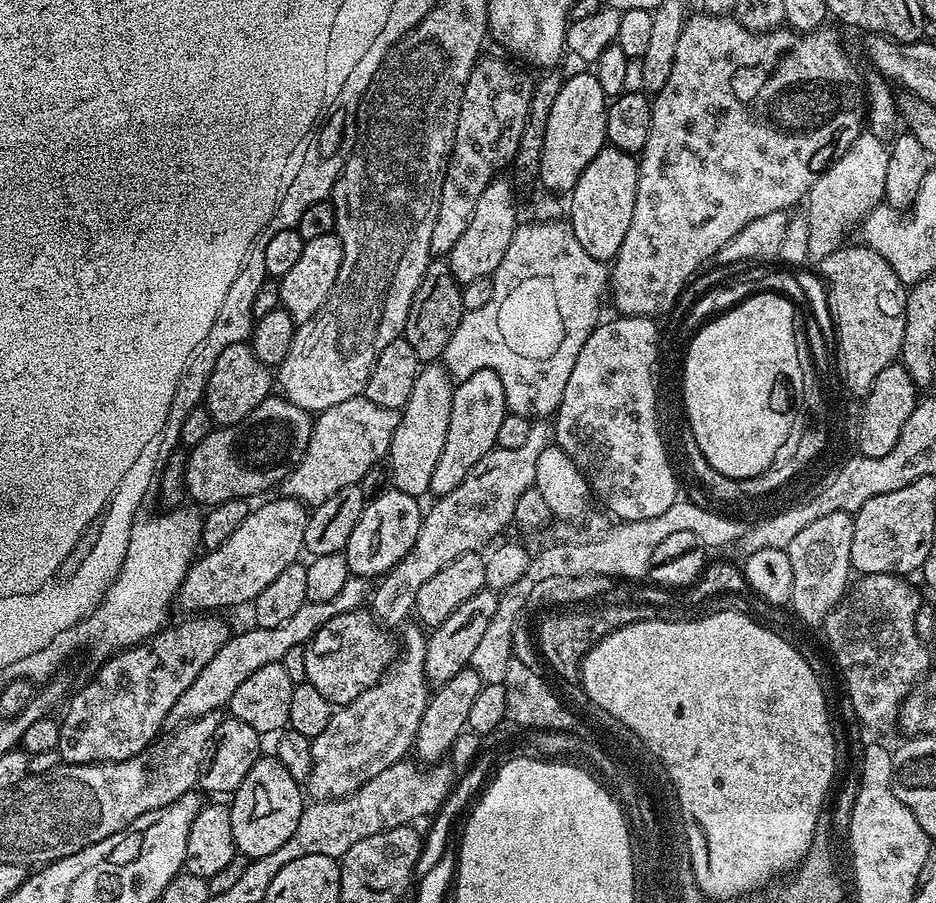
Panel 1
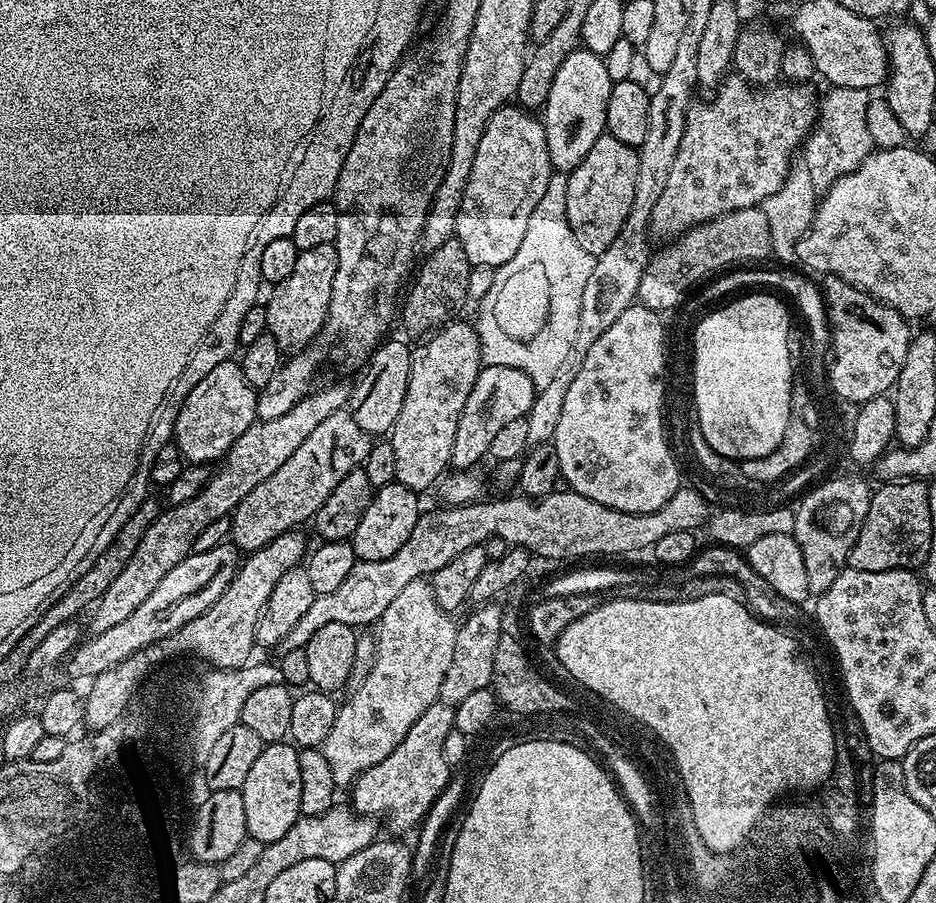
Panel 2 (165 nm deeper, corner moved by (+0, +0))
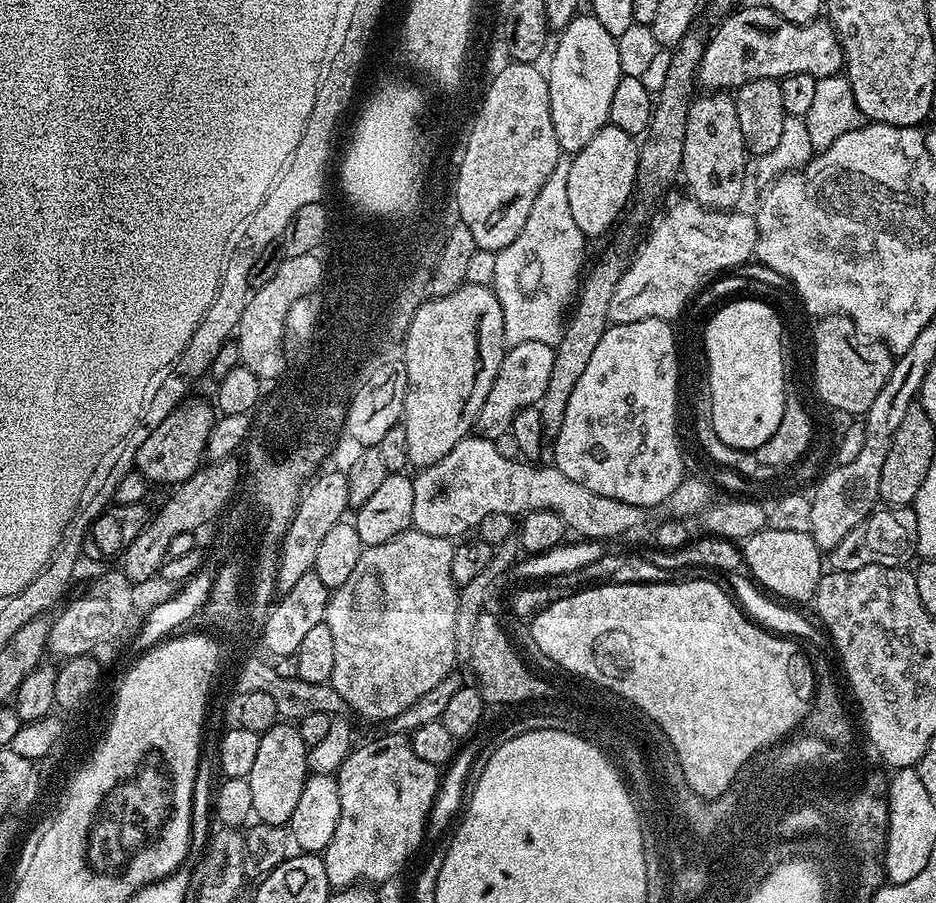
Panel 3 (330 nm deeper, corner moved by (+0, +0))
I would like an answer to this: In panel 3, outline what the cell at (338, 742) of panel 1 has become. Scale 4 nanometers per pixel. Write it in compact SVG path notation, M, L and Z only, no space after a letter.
M409 530L398 534L394 538L390 538L390 542L382 542L381 544L370 544L364 549L364 553L358 558L358 566L354 566L354 571L350 574L350 579L342 582L342 586L335 589L329 595L328 609L324 615L324 623L330 626L330 635L334 638L334 670L330 685L345 700L347 707L364 720L381 720L387 722L393 720L398 714L402 714L402 710L406 710L406 706L414 706L414 702L418 702L418 698L422 698L422 694L434 690L434 686L438 686L438 682L442 682L442 678L446 678L453 671L452 668L458 663L455 644L455 614L458 586L452 580L450 574L450 562L454 559L454 550L456 544L446 536L431 536L430 534L422 534L415 530Z

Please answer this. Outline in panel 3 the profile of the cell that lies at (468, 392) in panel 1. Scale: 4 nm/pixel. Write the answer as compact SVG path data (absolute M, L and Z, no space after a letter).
M522 342L513 344L507 349L498 366L498 374L494 378L494 386L490 386L490 394L486 394L486 402L482 402L482 410L478 410L475 435L495 442L498 437L511 432L514 418L522 410L539 405L550 382L550 372L554 365L554 348L551 344L540 342Z

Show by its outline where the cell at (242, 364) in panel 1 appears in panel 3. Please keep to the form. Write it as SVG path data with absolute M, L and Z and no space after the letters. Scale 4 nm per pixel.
M185 399L168 413L167 418L152 431L150 438L142 442L137 452L134 468L144 480L152 484L154 482L175 486L186 482L193 474L200 471L208 450L211 430L218 419L213 405L209 401L208 404L204 400Z

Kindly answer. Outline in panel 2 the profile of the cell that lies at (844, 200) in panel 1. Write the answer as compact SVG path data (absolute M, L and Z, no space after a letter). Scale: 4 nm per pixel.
M836 85L827 90L826 96L822 96L819 101L815 125L808 133L800 152L801 161L808 167L812 183L818 192L827 191L838 178L852 173L874 150L866 125L866 110L872 99L869 91Z

